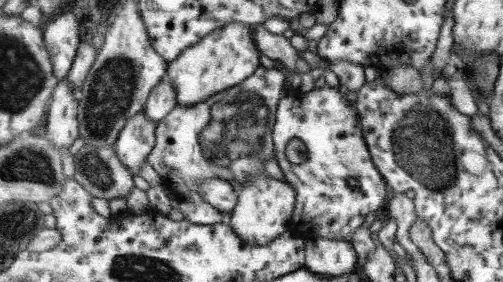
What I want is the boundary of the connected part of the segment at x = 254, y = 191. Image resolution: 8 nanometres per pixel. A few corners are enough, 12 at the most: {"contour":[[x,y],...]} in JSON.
{"contour":[[255,176],[238,192],[230,226],[251,245],[289,229],[298,191]]}

